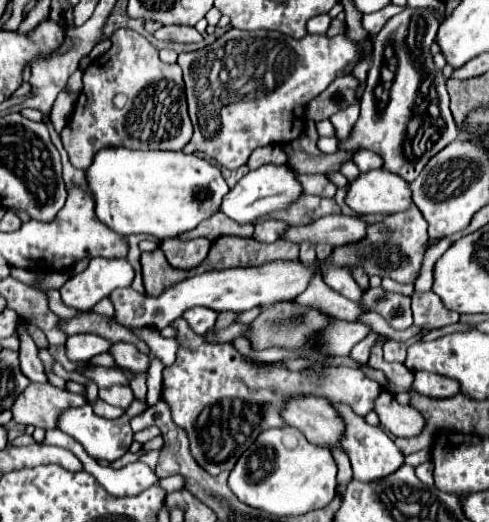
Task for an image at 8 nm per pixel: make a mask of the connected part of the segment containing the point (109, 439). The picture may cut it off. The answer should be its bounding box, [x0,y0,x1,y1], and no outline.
[59,401,145,461]

